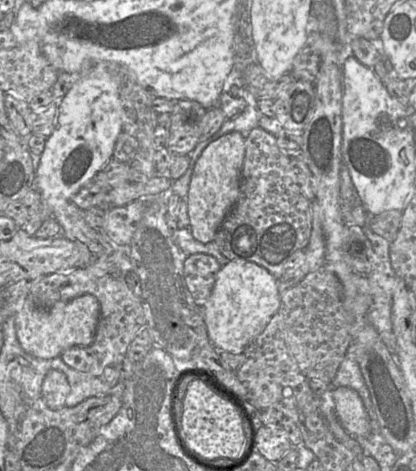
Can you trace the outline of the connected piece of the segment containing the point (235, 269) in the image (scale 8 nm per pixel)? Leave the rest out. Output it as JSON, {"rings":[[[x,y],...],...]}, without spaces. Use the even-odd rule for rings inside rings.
{"rings":[[[244,259],[231,260],[219,270],[212,293],[203,307],[209,341],[218,351],[240,354],[263,332],[279,308],[277,280],[269,271]]]}

